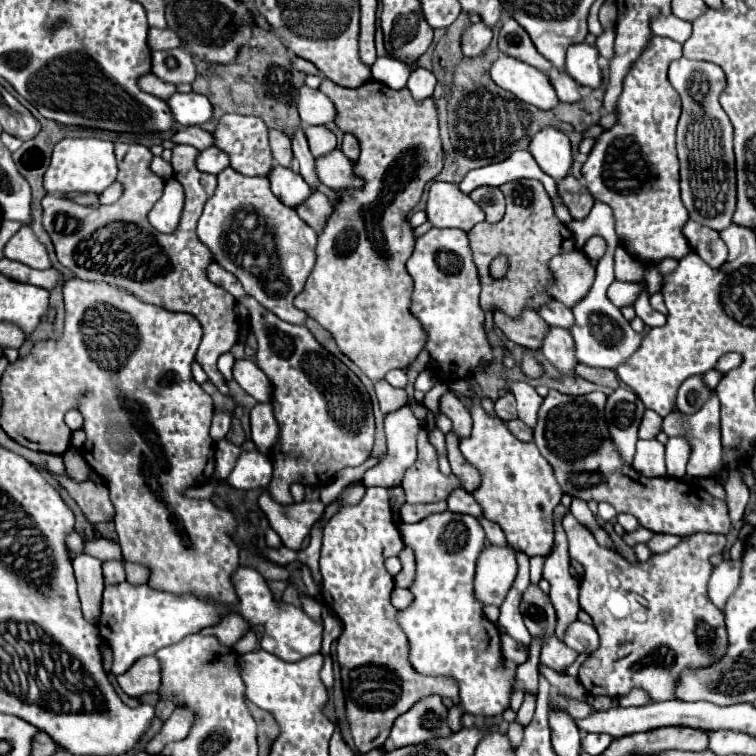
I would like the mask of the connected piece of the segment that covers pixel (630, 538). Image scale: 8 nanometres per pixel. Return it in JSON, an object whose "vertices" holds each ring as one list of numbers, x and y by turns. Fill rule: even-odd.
{"vertices":[[639,527,637,530,628,532,624,536,622,536,622,539,631,547,634,547,636,544,640,542,648,542,654,533,650,530,647,530,643,527]]}

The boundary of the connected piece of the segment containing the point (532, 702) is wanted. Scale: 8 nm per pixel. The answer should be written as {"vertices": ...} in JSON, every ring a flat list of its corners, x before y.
{"vertices":[[524,692,524,702,522,702,520,710,518,710,516,720,518,720,522,726,526,726,526,724,532,720,532,716,534,716,534,708,536,708,536,696,530,696,528,692]]}

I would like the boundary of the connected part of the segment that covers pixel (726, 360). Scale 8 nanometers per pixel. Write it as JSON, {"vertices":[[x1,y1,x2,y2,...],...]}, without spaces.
{"vertices":[[726,354,726,356,722,356,720,360,718,360,718,364,716,364,716,370,720,370,720,372,730,372,730,370,734,370,734,368,738,368,742,364,742,356,740,354]]}

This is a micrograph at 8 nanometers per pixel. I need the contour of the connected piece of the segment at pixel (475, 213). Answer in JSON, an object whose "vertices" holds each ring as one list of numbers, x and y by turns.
{"vertices":[[434,182,428,192,426,214,436,228,470,230,484,220,484,212,456,184]]}

